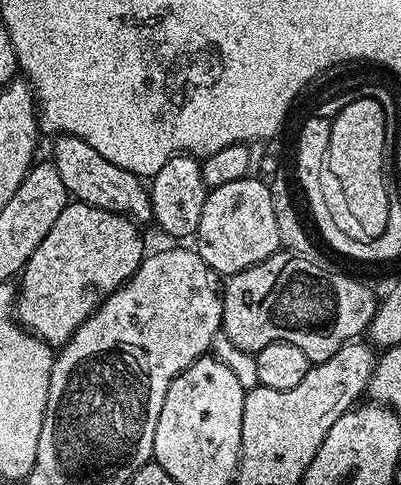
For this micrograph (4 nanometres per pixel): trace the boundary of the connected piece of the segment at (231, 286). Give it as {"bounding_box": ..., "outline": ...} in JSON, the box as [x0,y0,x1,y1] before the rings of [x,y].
{"bounding_box":[221,251,377,363],"outline":[[[286,251],[269,255],[269,259],[245,271],[230,274],[222,286],[221,296],[222,336],[241,347],[241,351],[256,354],[269,347],[269,343],[293,343],[293,347],[305,351],[313,363],[327,361],[342,345],[356,340],[371,324],[377,304],[377,296],[365,282],[335,269],[326,269],[319,261],[301,259],[301,255]]]}

